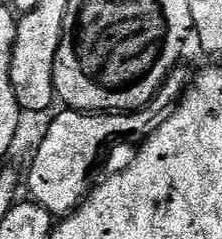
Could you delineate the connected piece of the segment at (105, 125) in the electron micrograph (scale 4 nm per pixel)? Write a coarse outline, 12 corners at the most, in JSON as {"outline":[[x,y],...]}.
{"outline":[[61,109],[29,167],[32,202],[64,217],[133,113]]}

